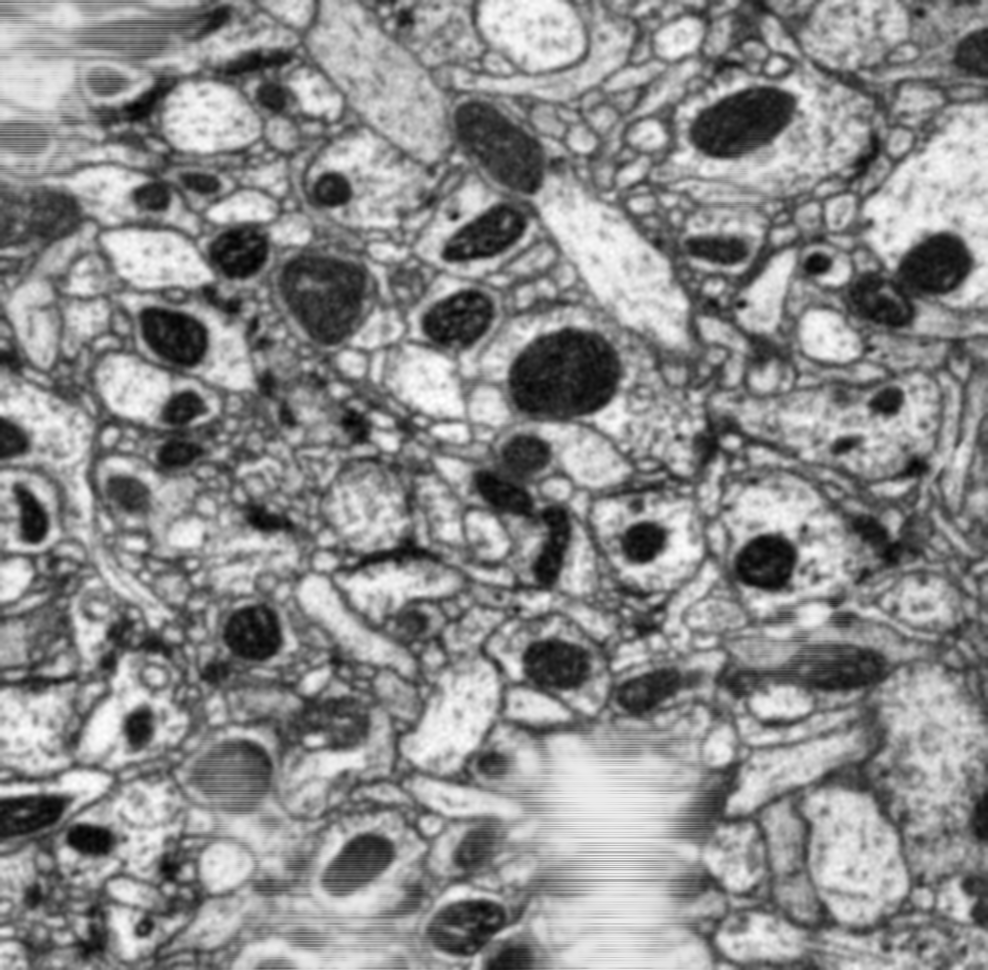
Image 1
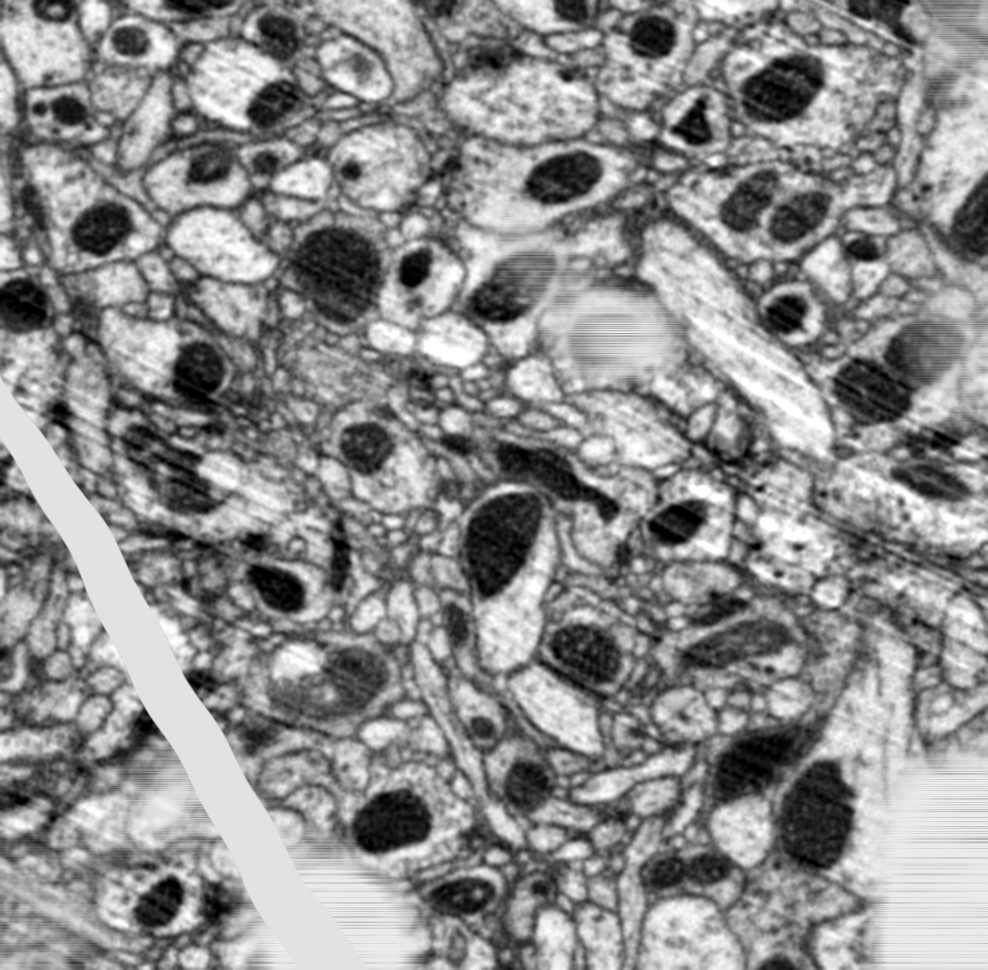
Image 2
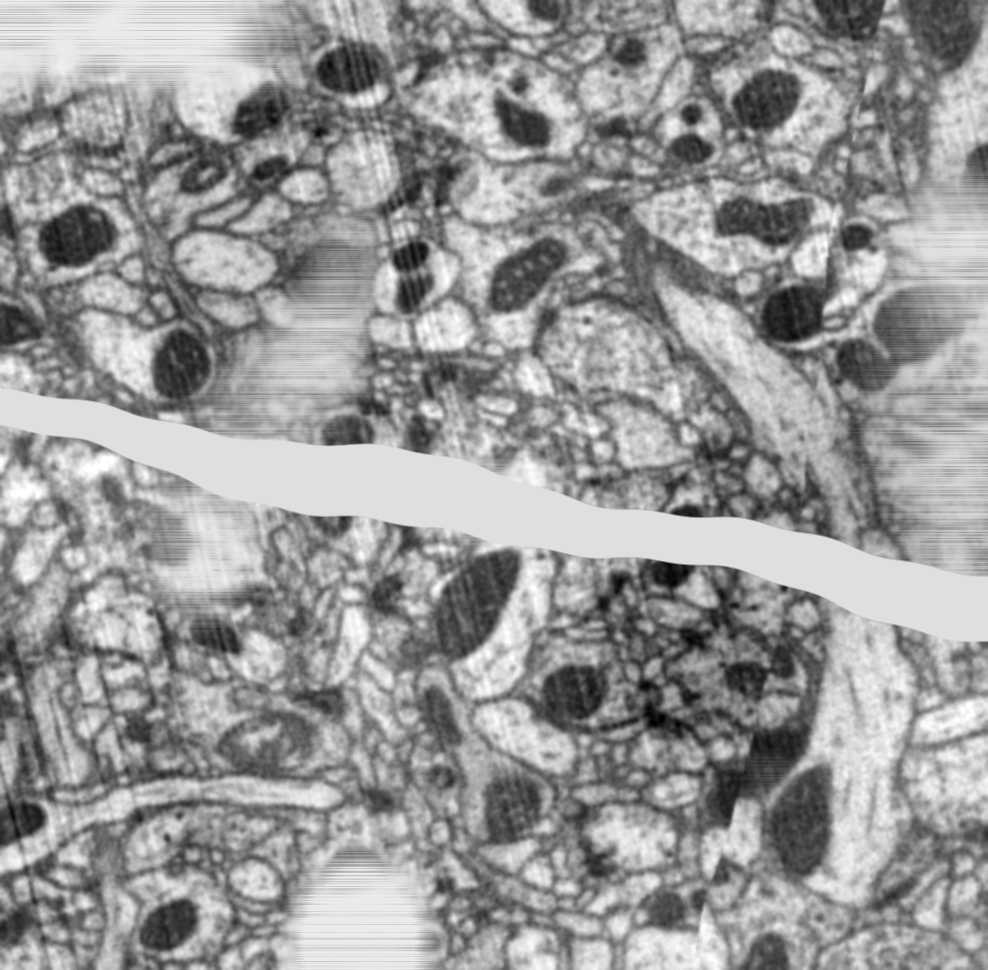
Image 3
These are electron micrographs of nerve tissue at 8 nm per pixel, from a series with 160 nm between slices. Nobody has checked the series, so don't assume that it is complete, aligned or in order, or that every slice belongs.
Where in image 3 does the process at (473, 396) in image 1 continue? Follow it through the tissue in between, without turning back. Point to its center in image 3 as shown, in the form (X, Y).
(532, 376)

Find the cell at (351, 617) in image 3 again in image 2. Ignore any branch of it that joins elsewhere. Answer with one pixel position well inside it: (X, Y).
(373, 609)

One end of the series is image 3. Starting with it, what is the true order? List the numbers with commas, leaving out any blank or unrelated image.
3, 2, 1

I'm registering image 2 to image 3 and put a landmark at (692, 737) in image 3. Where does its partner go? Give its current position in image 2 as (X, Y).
(706, 697)

